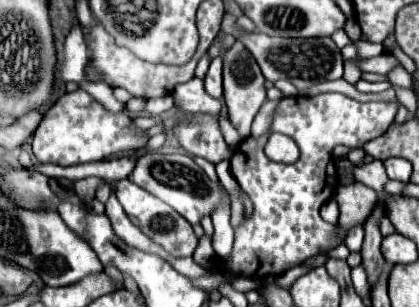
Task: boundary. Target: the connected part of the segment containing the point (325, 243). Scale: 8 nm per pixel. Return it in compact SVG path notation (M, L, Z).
M319 93L313 97L281 99L277 111L275 111L275 117L273 117L271 131L279 131L279 133L285 133L291 139L295 139L295 143L299 145L301 157L293 165L283 165L283 163L271 161L263 153L267 137L259 137L259 139L249 137L237 145L233 159L231 159L231 173L237 179L237 183L241 185L241 189L249 191L253 213L251 213L251 217L243 217L239 227L235 227L233 251L227 257L217 259L219 269L233 277L251 277L251 279L261 279L261 273L263 273L263 279L265 279L269 275L271 277L283 275L291 267L307 261L311 255L319 255L319 253L335 247L339 243L339 229L335 223L327 223L319 215L321 205L327 203L335 195L335 189L339 185L339 173L335 169L331 149L335 145L355 145L355 143L357 143L357 147L363 147L363 143L377 139L391 127L393 119L397 115L397 109L399 109L397 101L361 103L343 93Z

